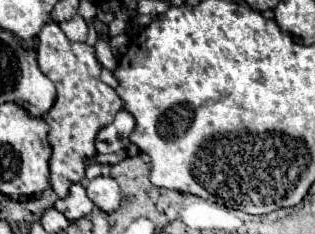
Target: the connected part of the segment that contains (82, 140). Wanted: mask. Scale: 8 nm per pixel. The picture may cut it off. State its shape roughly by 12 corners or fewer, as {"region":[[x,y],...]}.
{"region":[[55,22],[37,62],[57,98],[49,124],[51,186],[83,180],[95,134],[123,108],[87,44]]}

